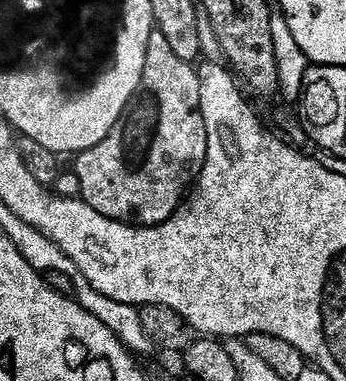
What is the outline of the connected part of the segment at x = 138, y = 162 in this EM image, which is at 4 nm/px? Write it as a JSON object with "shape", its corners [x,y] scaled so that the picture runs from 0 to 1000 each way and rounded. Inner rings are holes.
{"shape":[[[439,76],[431,126],[419,136],[408,220],[379,276],[315,357],[292,367],[292,378],[214,407],[211,446],[234,472],[228,517],[257,535],[257,546],[292,556],[292,567],[315,567],[315,577],[338,577],[367,593],[462,593],[494,575],[572,478],[604,399],[604,357],[575,291],[578,273],[581,210],[572,181],[555,165],[520,157],[477,108],[477,94],[465,94],[460,79]]]}

